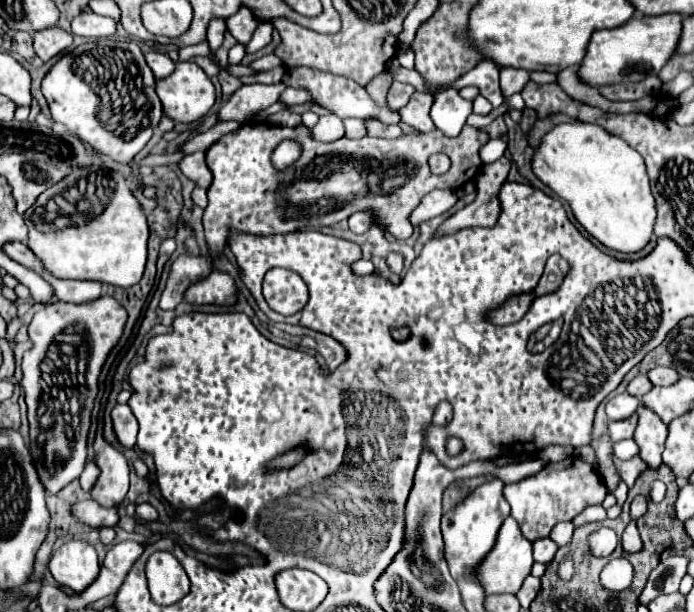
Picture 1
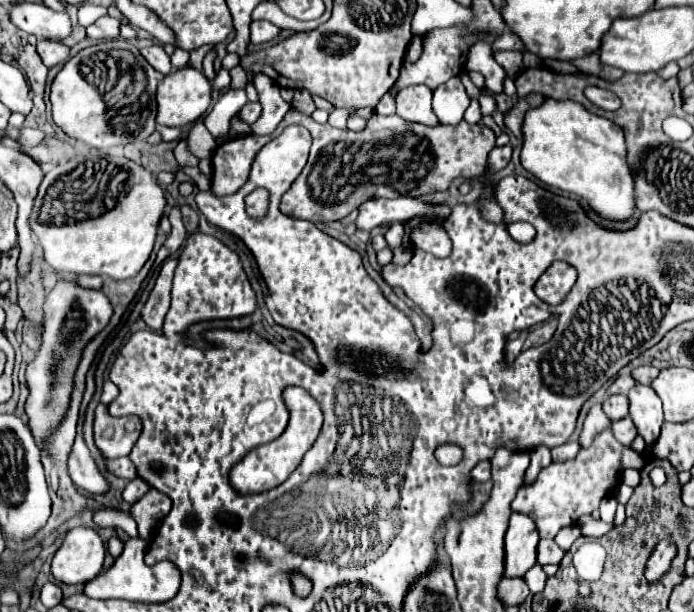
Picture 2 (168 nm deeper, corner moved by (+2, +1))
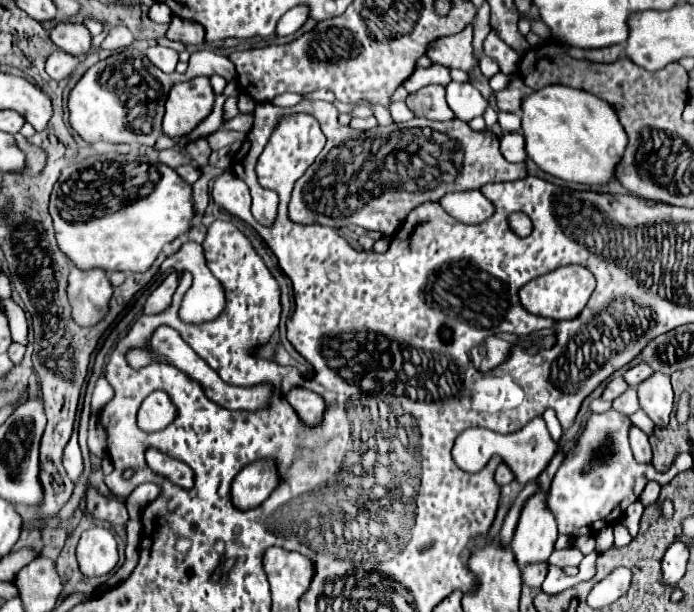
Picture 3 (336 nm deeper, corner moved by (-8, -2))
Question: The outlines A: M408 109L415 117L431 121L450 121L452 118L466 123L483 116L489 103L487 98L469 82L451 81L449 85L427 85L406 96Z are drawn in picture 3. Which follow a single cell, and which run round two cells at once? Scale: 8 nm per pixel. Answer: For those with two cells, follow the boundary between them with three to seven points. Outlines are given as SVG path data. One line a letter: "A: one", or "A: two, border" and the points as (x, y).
A: two, border (445, 86), (445, 103), (453, 112), (454, 117)

